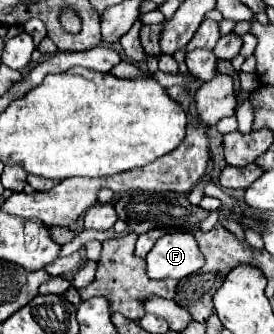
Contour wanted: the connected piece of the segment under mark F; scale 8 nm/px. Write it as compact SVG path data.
M167 233L147 253L147 275L153 281L183 279L205 265L205 257L191 233Z

